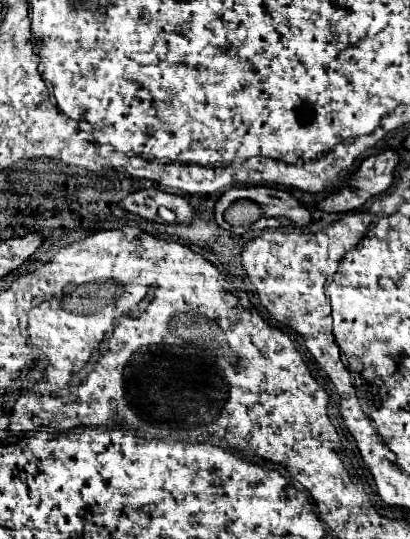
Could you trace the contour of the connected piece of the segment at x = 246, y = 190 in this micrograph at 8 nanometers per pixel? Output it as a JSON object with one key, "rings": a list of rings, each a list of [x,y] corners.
{"rings":[[[237,187],[237,189],[223,193],[219,197],[217,205],[215,205],[215,219],[217,219],[219,227],[227,229],[223,213],[237,199],[251,199],[251,201],[257,201],[261,205],[263,219],[257,221],[253,225],[253,229],[279,227],[279,221],[265,221],[269,217],[289,217],[299,227],[307,227],[307,225],[313,223],[311,211],[305,205],[297,203],[297,199],[285,189],[277,189],[277,187]]]}

